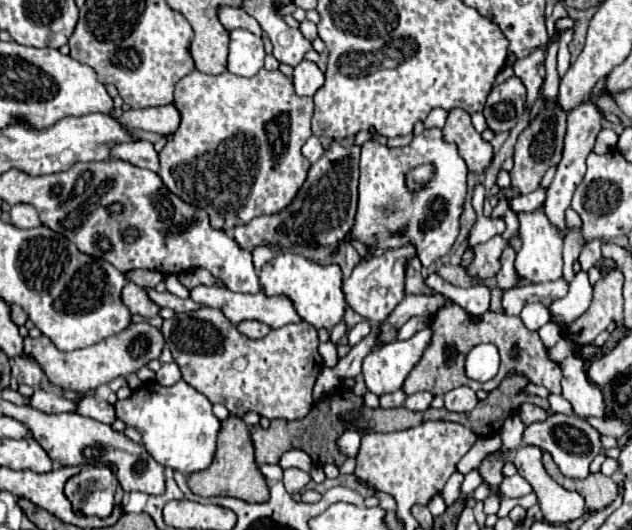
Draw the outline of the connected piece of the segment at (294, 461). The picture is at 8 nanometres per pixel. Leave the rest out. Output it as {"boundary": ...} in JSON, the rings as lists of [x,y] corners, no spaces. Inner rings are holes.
{"boundary":[[[291,449],[287,451],[281,459],[279,459],[279,467],[285,471],[289,467],[297,467],[297,469],[303,469],[303,471],[309,471],[311,469],[311,459],[305,451],[299,451],[299,449]]]}

